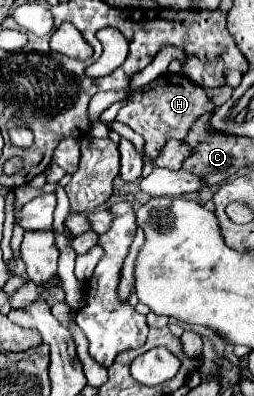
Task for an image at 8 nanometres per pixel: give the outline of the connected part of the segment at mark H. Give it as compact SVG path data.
M165 73L165 75L157 77L155 81L151 81L149 85L141 87L141 89L135 89L131 93L129 101L123 105L123 109L119 109L115 121L125 123L135 133L139 133L145 139L143 153L149 159L157 159L157 155L161 153L161 149L165 147L165 143L169 139L185 139L187 131L191 129L191 125L203 113L211 113L213 109L215 109L215 105L207 97L207 93L205 93L203 87L195 85L185 75Z

